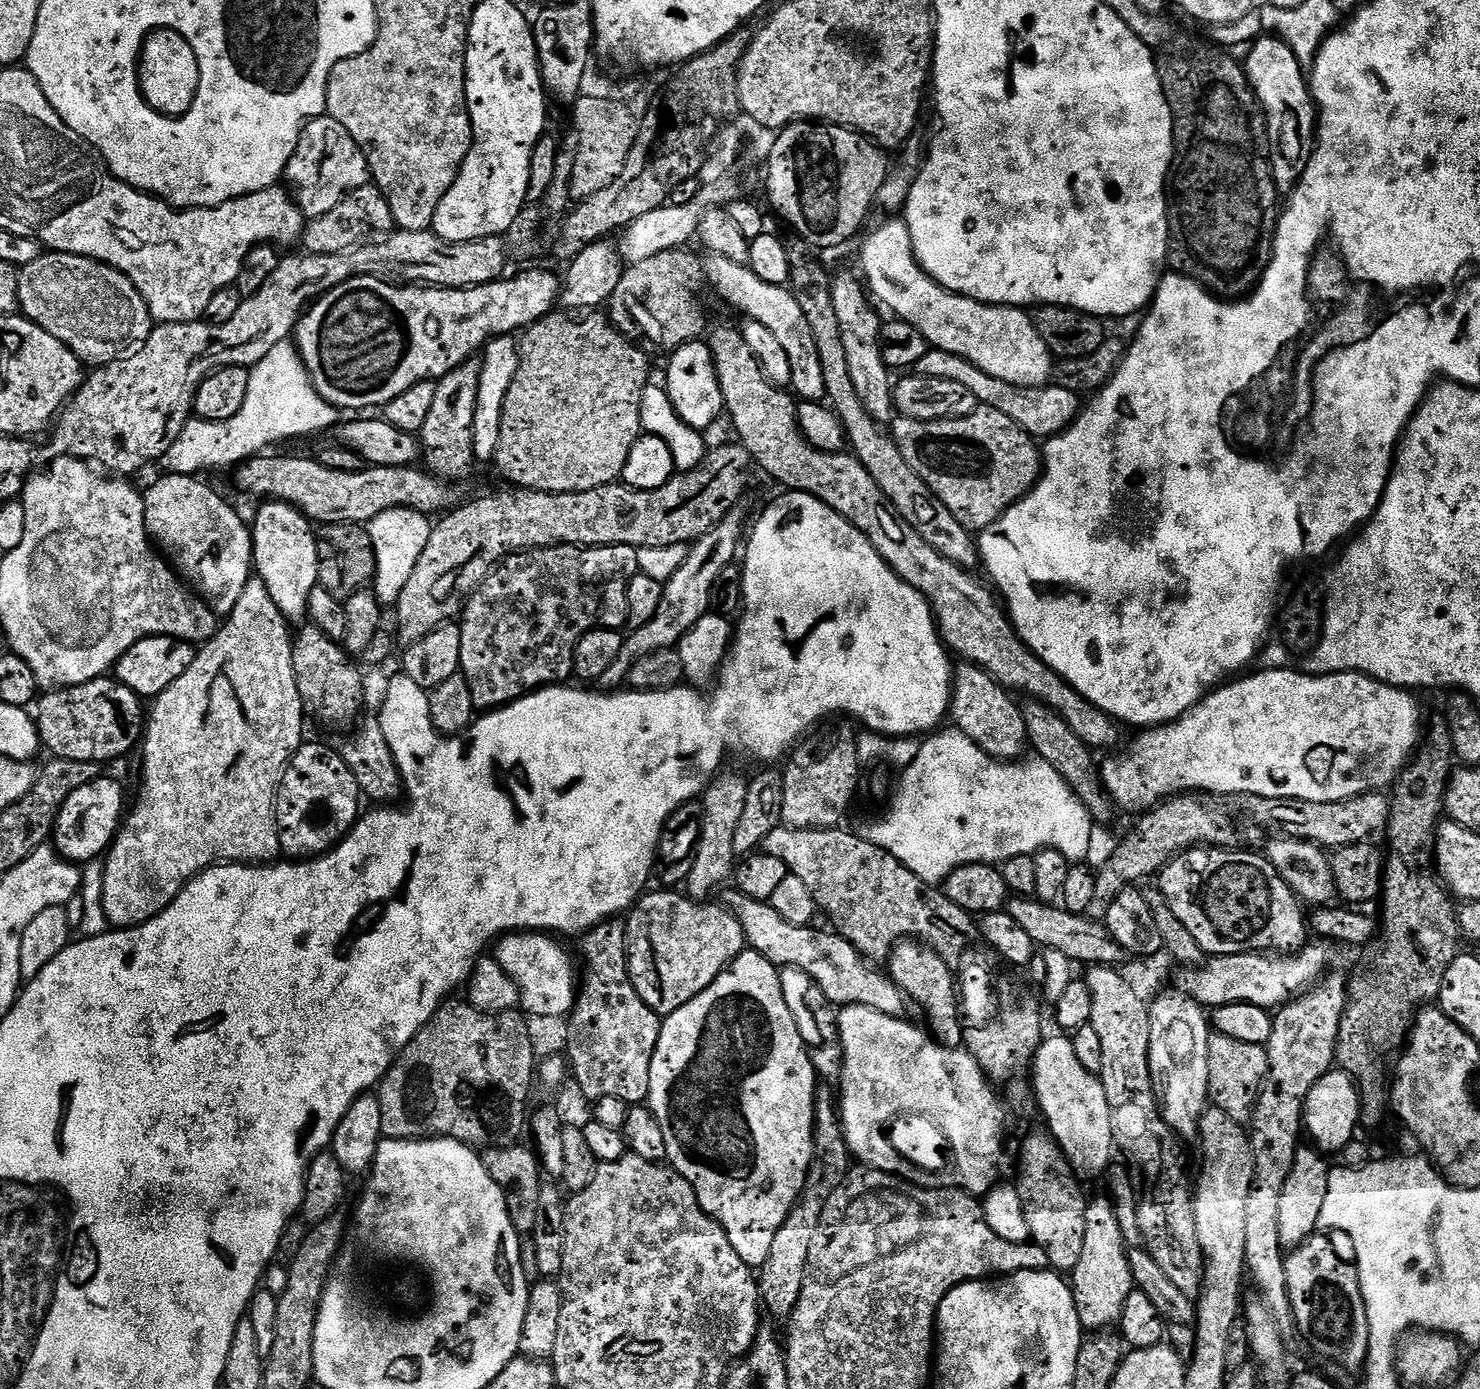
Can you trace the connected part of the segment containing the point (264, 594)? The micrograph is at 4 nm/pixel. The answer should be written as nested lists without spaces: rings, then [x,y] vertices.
[[[255,574],[248,577],[246,582],[246,590],[242,594],[242,598],[238,598],[238,606],[234,606],[232,613],[219,625],[218,631],[211,640],[207,641],[197,651],[194,662],[190,662],[190,666],[186,670],[186,674],[182,674],[182,678],[178,678],[174,682],[170,682],[170,686],[166,686],[166,690],[162,690],[162,694],[155,697],[151,701],[150,711],[146,716],[146,727],[142,737],[142,749],[144,748],[144,765],[140,768],[140,793],[136,796],[136,805],[131,805],[130,811],[125,815],[120,830],[116,834],[115,840],[112,842],[111,848],[108,849],[106,855],[103,857],[104,863],[104,910],[105,917],[108,919],[109,925],[113,929],[123,930],[125,928],[137,928],[140,924],[150,922],[162,910],[166,910],[174,902],[174,898],[188,883],[205,872],[208,868],[218,864],[270,864],[281,859],[282,853],[280,850],[280,839],[278,838],[278,830],[276,829],[276,791],[280,788],[280,780],[284,777],[284,769],[288,767],[288,762],[291,760],[292,755],[299,750],[304,736],[304,720],[306,721],[306,713],[304,710],[304,703],[298,694],[298,682],[294,678],[294,658],[292,657],[292,642],[294,639],[293,633],[290,631],[289,623],[284,619],[284,616],[278,610],[278,606],[274,606],[274,598],[270,598],[270,590],[266,590],[266,582],[262,582],[262,578]]]

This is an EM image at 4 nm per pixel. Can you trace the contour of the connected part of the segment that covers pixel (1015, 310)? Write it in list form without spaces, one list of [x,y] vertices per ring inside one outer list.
[[[903,219],[885,220],[888,221],[878,225],[865,238],[864,245],[860,248],[860,264],[864,267],[863,279],[866,281],[867,291],[877,301],[880,299],[892,311],[891,315],[895,319],[904,320],[910,326],[914,326],[914,330],[921,332],[932,348],[941,348],[943,352],[958,354],[974,366],[978,366],[978,370],[986,370],[986,374],[1002,378],[1002,382],[1039,388],[1040,385],[1053,379],[1052,351],[1048,349],[1046,342],[1042,342],[1042,338],[1038,338],[1038,330],[1034,330],[1032,317],[1023,307],[980,304],[969,296],[958,296],[955,292],[944,288],[938,281],[928,276],[916,261],[916,255],[912,252],[912,241],[908,239],[908,226]]]

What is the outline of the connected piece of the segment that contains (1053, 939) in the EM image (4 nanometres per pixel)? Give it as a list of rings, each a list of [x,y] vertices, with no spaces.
[[[1013,895],[1009,899],[1006,910],[1014,922],[1018,922],[1030,934],[1030,938],[1037,949],[1058,950],[1066,954],[1077,965],[1083,966],[1120,966],[1126,960],[1126,953],[1122,946],[1113,938],[1107,927],[1101,921],[1089,918],[1087,915],[1079,916],[1067,912],[1062,906],[1052,902],[1045,902],[1027,896]]]

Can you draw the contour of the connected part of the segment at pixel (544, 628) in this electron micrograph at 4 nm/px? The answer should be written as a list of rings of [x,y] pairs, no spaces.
[[[555,544],[552,548],[530,548],[526,552],[518,552],[501,560],[495,569],[489,572],[483,584],[468,597],[459,617],[458,623],[462,634],[462,658],[460,659],[460,672],[470,686],[472,707],[476,710],[495,710],[506,704],[513,704],[521,700],[530,692],[549,686],[560,686],[573,679],[572,655],[576,649],[578,638],[592,628],[623,629],[628,622],[628,607],[626,606],[626,590],[630,582],[638,573],[638,554],[635,548],[621,544],[602,544],[599,548],[577,546],[574,544]]]

